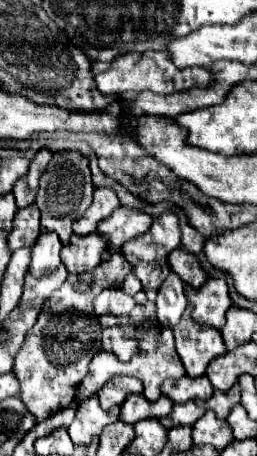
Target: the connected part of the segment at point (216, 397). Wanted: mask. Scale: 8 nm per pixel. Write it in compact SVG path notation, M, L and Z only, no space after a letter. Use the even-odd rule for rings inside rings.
M234 385L230 391L214 391L212 399L206 403L206 409L212 409L218 419L226 419L228 411L240 401L240 387Z

